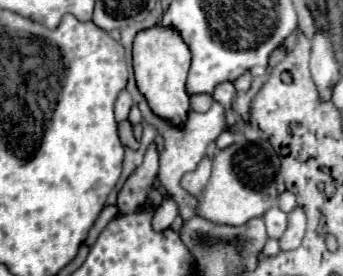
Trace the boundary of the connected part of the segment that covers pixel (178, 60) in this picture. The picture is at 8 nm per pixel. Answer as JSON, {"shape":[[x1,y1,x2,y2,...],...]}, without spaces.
{"shape":[[152,26,140,30,134,38,134,72,140,92,160,118,174,126,182,126,190,112,190,96,186,92,186,76,190,68,190,50,172,26]]}

